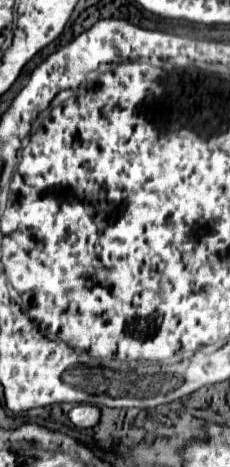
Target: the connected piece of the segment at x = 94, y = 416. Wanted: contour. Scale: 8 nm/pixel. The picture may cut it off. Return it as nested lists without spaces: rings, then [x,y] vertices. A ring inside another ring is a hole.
[[[78,404],[72,412],[70,412],[70,420],[74,426],[78,428],[92,428],[98,424],[100,420],[100,408],[90,406],[90,404]]]

